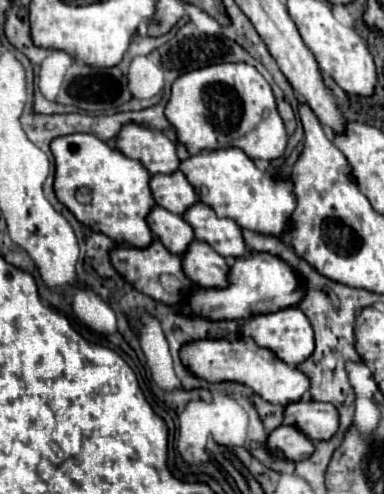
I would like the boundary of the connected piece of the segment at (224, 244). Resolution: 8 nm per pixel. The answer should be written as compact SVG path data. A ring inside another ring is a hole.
M198 202L194 210L186 210L184 218L186 222L190 222L190 226L194 226L198 240L208 242L220 256L246 258L250 254L242 236L242 228L230 218L216 216L210 206Z

